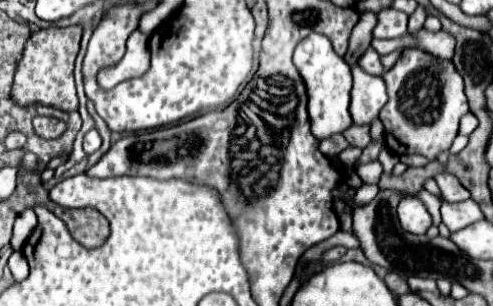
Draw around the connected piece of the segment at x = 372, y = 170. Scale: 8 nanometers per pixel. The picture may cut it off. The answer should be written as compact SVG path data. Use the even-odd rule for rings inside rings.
M375 160L375 162L369 162L369 164L363 164L357 168L357 176L365 182L365 184L377 184L379 182L379 176L383 172L383 166Z

